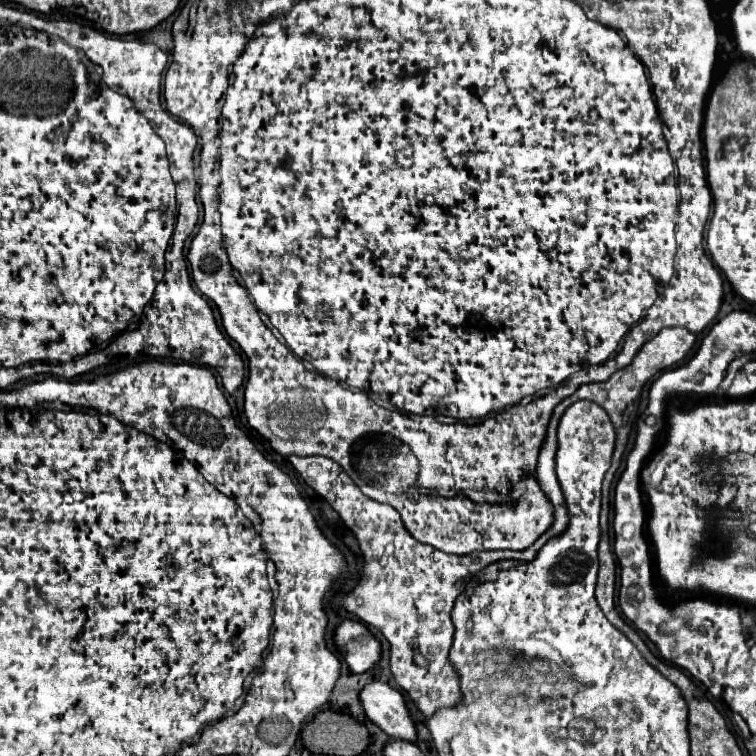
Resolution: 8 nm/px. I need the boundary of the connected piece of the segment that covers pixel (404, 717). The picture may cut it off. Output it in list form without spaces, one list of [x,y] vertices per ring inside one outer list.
[[[371,681],[361,689],[359,701],[365,709],[365,715],[389,737],[405,741],[417,739],[415,723],[411,719],[403,695],[397,689],[381,681]]]

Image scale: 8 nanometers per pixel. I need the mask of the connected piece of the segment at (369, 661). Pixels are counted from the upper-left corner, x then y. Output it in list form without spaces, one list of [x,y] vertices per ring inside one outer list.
[[[345,619],[335,629],[333,641],[353,673],[369,671],[381,657],[379,641],[369,633],[367,627],[357,621]]]

